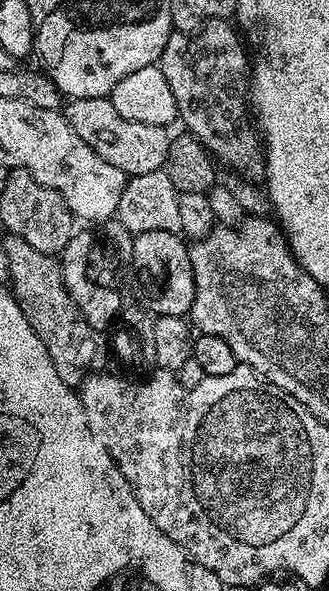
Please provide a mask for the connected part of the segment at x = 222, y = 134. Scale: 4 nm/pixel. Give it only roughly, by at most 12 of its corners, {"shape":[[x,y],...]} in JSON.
{"shape":[[230,21],[172,32],[157,65],[216,163],[262,183],[249,54]]}

